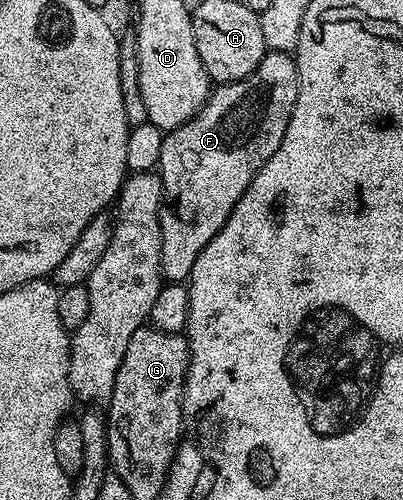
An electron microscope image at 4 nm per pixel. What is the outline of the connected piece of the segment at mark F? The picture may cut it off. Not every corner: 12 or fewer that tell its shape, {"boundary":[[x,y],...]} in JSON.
{"boundary":[[272,50],[164,133],[161,268],[190,279],[281,148],[298,91]]}

